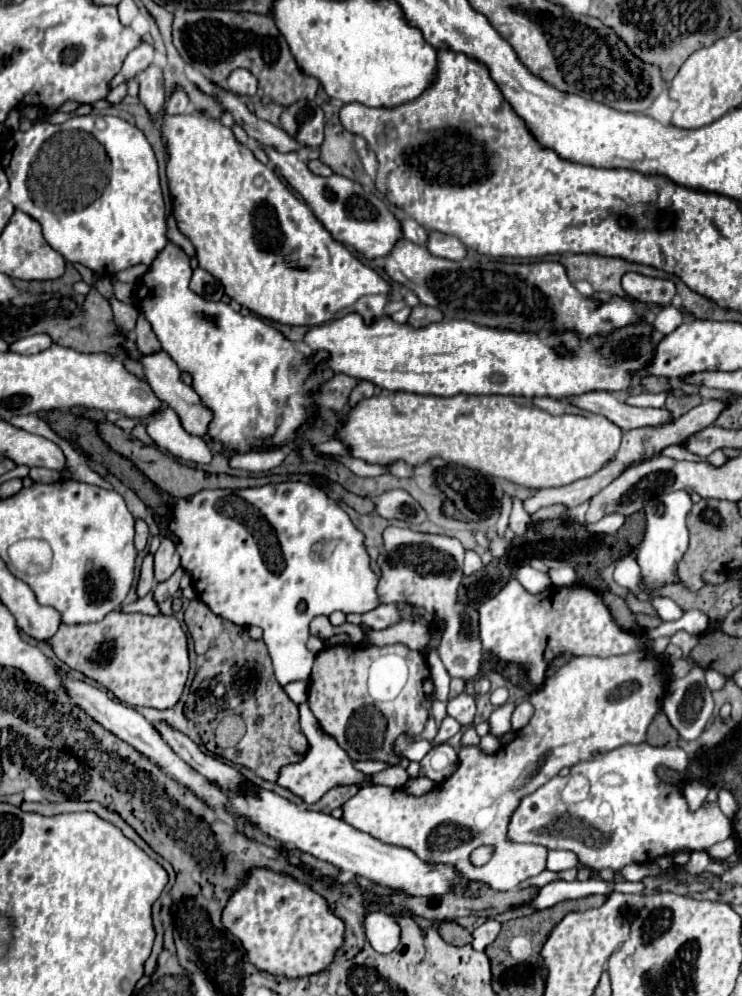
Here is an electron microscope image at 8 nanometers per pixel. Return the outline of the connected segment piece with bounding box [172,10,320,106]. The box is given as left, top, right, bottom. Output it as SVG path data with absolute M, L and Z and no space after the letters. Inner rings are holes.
M188 10L174 16L172 40L180 56L212 82L224 82L234 68L248 68L258 78L264 100L290 106L296 100L314 100L318 92L320 82L296 66L290 46L268 16L228 10Z

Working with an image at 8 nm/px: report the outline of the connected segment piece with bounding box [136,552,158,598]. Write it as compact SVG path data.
M148 552L144 556L144 562L142 562L142 570L140 570L140 580L138 580L138 586L136 586L136 592L138 596L146 596L158 582L154 580L154 556Z

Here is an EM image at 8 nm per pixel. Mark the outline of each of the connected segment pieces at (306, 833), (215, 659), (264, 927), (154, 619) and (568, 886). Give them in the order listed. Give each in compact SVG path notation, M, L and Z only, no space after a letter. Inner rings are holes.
M258 788L256 796L228 794L228 798L230 798L232 812L248 816L254 822L254 826L258 826L264 834L276 838L278 842L294 846L306 854L312 854L318 860L330 862L340 870L350 870L356 876L364 876L378 886L400 890L410 896L442 896L446 892L454 892L456 888L464 888L462 892L464 896L476 898L488 890L488 886L482 882L464 880L462 874L452 864L424 862L408 848L384 844L372 838L370 834L352 828L344 820L336 820L330 814L322 814L322 812L310 812L270 790Z
M234 628L224 632L216 644L206 652L204 662L198 668L198 674L192 682L190 696L186 700L186 714L194 720L194 724L202 726L202 736L206 748L212 752L210 724L216 718L216 712L232 712L240 714L246 722L244 738L234 746L224 750L224 758L250 768L256 776L276 782L280 770L292 762L300 762L308 752L308 740L300 730L300 714L298 706L290 700L284 688L276 682L272 662L262 640L252 640L246 628ZM222 688L222 696L214 696L214 690Z
M254 868L248 874L246 884L228 900L222 914L222 924L242 942L250 962L258 970L290 978L314 974L328 968L334 960L336 948L344 940L344 922L328 910L328 904L322 896L318 896L310 886L304 886L298 880L266 868Z
M112 610L104 620L94 624L62 624L50 644L64 664L98 682L120 702L126 702L130 706L148 706L158 710L172 708L180 700L188 678L188 638L174 616L148 616L138 612L124 614L120 610Z
M556 880L544 888L540 888L538 896L532 900L532 908L550 908L562 900L570 898L582 898L590 894L610 894L610 892L626 892L626 894L640 894L644 886L640 882L618 882L618 884L606 884L602 880L576 880L576 882L564 882Z

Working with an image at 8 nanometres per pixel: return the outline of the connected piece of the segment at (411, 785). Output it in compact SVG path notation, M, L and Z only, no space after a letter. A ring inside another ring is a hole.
M412 778L406 786L404 786L404 790L408 792L408 794L412 794L412 796L420 796L420 794L426 794L428 790L432 790L436 784L430 780L430 778Z

